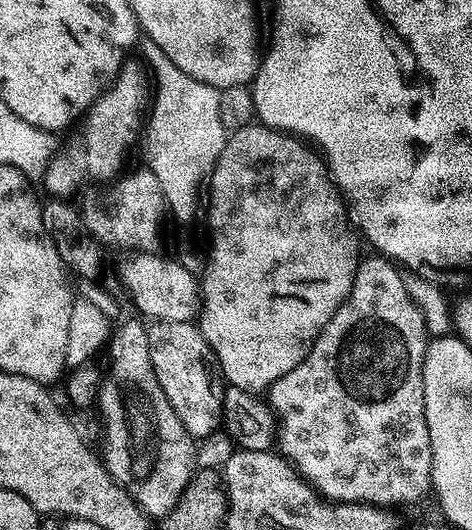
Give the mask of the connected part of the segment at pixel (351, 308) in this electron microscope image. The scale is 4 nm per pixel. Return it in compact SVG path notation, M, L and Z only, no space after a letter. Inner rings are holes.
M382 256L371 257L375 258L364 257L360 261L349 296L341 304L341 308L337 308L333 320L329 320L329 324L325 324L323 331L315 337L305 360L301 360L301 364L297 364L293 372L285 372L285 376L281 376L281 380L277 380L271 386L269 405L277 419L278 449L324 498L332 502L361 502L384 508L396 508L395 506L401 505L402 502L417 501L423 493L431 490L431 445L423 403L423 357L427 351L429 335L424 329L420 310L416 308L405 281L403 282L398 274L400 271Z

